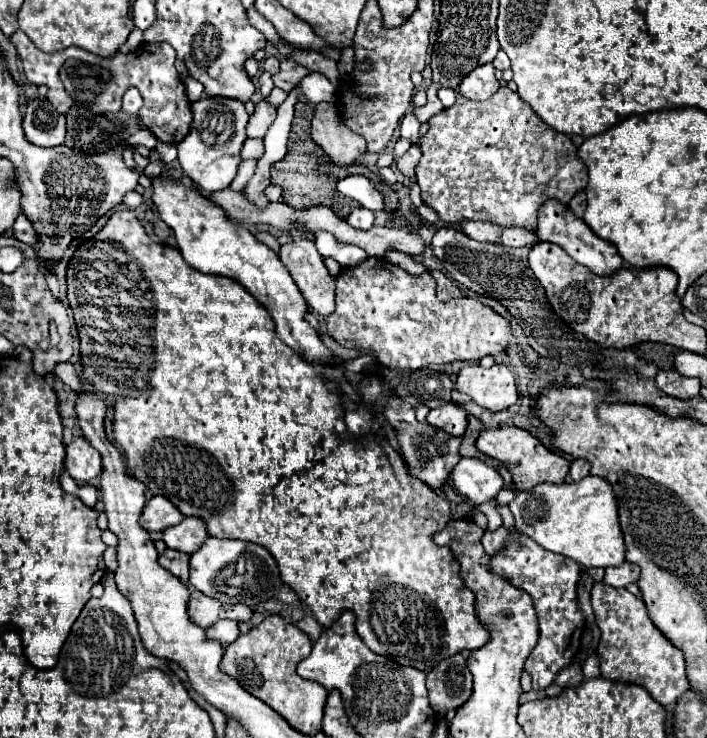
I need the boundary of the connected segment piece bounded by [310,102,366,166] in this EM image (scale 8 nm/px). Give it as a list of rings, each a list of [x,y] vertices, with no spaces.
[[[330,102],[316,106],[310,136],[340,166],[354,164],[366,152],[366,140],[346,128],[338,108]]]

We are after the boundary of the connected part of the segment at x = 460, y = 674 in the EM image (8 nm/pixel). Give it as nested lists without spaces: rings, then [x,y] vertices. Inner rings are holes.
[[[454,654],[442,660],[428,672],[426,678],[428,696],[434,712],[444,716],[448,710],[456,710],[472,696],[472,674],[462,654]]]

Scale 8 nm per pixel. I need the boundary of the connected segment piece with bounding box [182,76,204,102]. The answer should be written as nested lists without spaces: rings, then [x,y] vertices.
[[[186,76],[182,82],[184,82],[184,86],[186,86],[186,96],[188,96],[188,100],[190,100],[190,102],[196,102],[196,100],[200,100],[200,98],[204,96],[202,84],[192,82],[192,80],[190,80],[190,76]]]

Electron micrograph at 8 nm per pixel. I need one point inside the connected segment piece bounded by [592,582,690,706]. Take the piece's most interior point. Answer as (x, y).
(632, 649)

